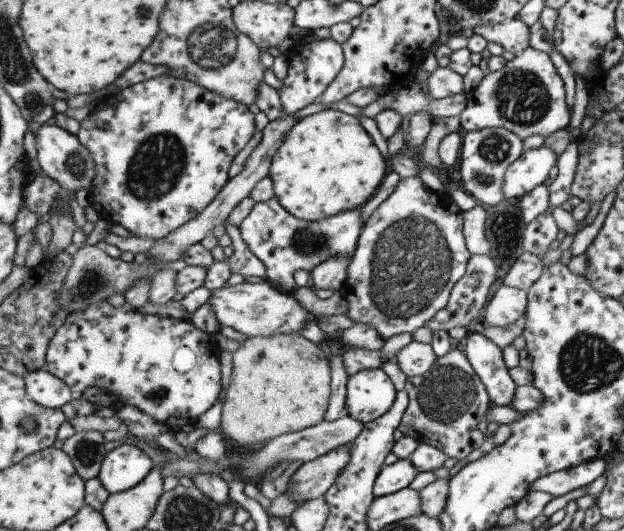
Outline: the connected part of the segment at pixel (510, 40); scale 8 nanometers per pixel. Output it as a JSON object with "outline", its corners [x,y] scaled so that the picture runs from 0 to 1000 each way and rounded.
{"outline":[[[832,34],[813,43],[771,49],[760,55],[760,62],[774,68],[782,79],[800,83],[819,102],[835,104],[848,89],[848,49]]]}

